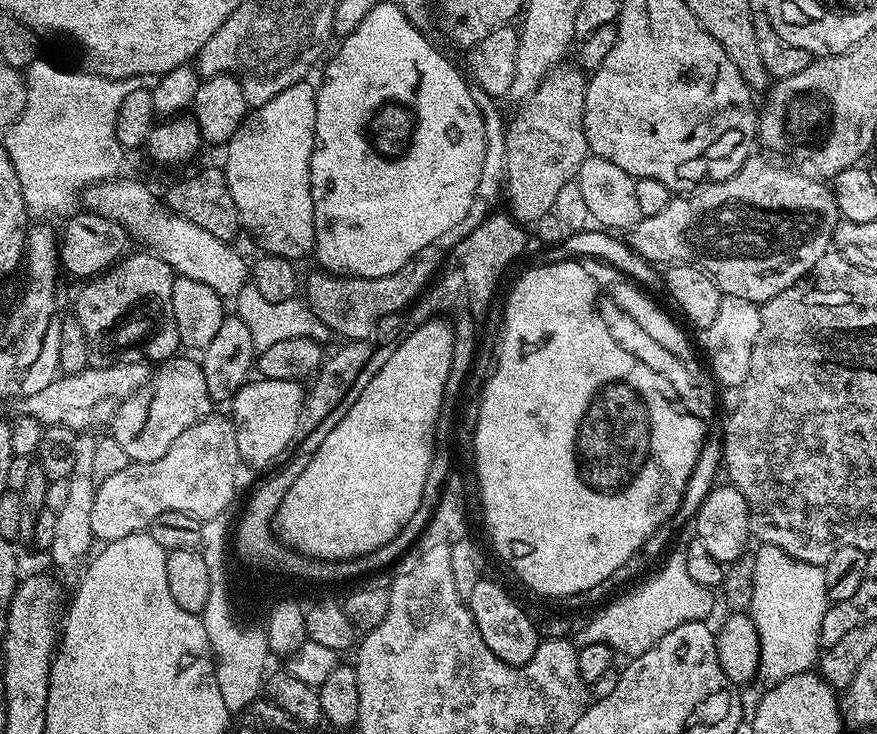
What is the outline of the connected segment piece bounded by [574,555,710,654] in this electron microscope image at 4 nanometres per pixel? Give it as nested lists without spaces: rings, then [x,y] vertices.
[[[683,555],[670,557],[645,584],[638,585],[633,592],[627,592],[623,593],[625,596],[621,600],[613,599],[604,606],[609,608],[601,607],[601,612],[575,633],[574,640],[587,640],[592,644],[592,636],[596,636],[596,642],[608,644],[613,653],[636,654],[651,648],[670,630],[691,620],[707,617],[709,589],[690,578],[688,562]]]

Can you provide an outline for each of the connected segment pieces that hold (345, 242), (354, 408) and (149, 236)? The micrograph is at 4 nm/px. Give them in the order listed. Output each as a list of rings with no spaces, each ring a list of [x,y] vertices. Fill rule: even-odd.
[[[379,2],[362,18],[362,22],[349,36],[339,41],[340,49],[332,56],[328,64],[328,77],[319,81],[316,90],[316,121],[314,134],[316,145],[312,147],[310,182],[312,183],[312,201],[314,202],[314,230],[316,247],[314,260],[323,271],[337,276],[375,276],[394,274],[399,267],[406,265],[423,247],[440,242],[451,228],[456,228],[468,216],[472,200],[477,199],[478,178],[482,174],[482,158],[486,154],[486,134],[482,114],[472,97],[472,88],[465,73],[460,72],[416,29],[417,25],[408,19],[408,15],[399,3]]]
[[[433,318],[428,324],[428,328],[420,328],[420,332],[416,332],[416,336],[408,339],[408,344],[404,344],[404,348],[400,348],[400,352],[396,352],[396,356],[392,356],[392,360],[388,360],[388,364],[384,363],[384,372],[380,372],[380,376],[376,376],[376,380],[372,380],[372,384],[368,383],[368,388],[359,395],[358,400],[354,402],[334,430],[330,431],[322,446],[318,446],[317,452],[307,457],[304,469],[298,474],[298,478],[294,478],[294,486],[290,486],[290,490],[286,490],[286,498],[282,498],[274,521],[274,528],[279,539],[281,536],[285,540],[281,541],[289,549],[317,560],[348,562],[353,558],[358,558],[364,551],[376,548],[376,544],[385,544],[388,536],[393,536],[396,532],[396,527],[402,526],[404,520],[412,517],[412,508],[416,508],[416,504],[420,500],[420,488],[424,488],[424,480],[428,472],[428,456],[432,456],[432,424],[436,421],[436,408],[440,408],[440,399],[443,398],[444,376],[448,376],[450,352],[454,346],[454,340],[453,325],[447,319]]]
[[[120,179],[89,184],[82,193],[83,207],[89,212],[118,221],[133,241],[141,240],[144,243],[141,245],[170,265],[176,276],[203,282],[210,286],[210,290],[225,298],[234,298],[244,289],[250,280],[250,264],[232,249],[233,245],[229,241],[214,238],[214,234],[210,234],[210,230],[202,230],[202,226],[194,226],[194,222],[173,212],[167,203],[160,201],[159,204],[155,194],[146,185],[136,180]]]

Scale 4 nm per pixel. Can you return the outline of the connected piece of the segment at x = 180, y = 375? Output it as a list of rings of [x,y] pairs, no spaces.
[[[177,354],[169,356],[159,365],[152,376],[152,389],[148,392],[148,401],[144,408],[132,402],[124,402],[115,409],[111,417],[110,435],[126,450],[129,461],[137,464],[154,462],[170,450],[174,438],[182,434],[192,424],[197,424],[213,411],[214,402],[206,390],[206,376],[203,367],[188,356]]]

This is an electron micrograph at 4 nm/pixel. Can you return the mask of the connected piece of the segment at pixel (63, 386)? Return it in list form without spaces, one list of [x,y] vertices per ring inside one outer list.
[[[140,362],[115,364],[109,368],[93,368],[89,366],[73,376],[61,375],[60,380],[52,380],[49,384],[37,387],[27,397],[27,415],[33,416],[45,426],[70,428],[80,434],[91,424],[100,424],[106,417],[136,388],[136,380],[144,376],[145,365]]]

